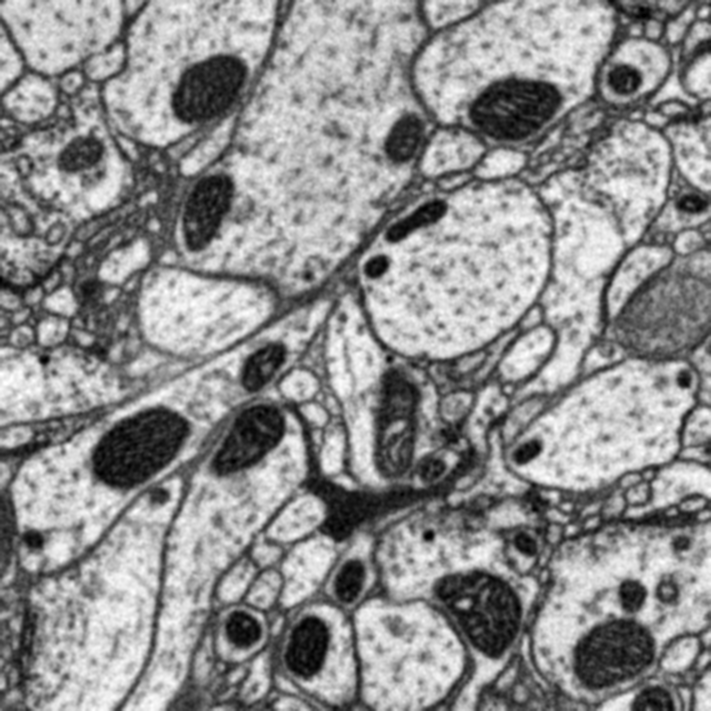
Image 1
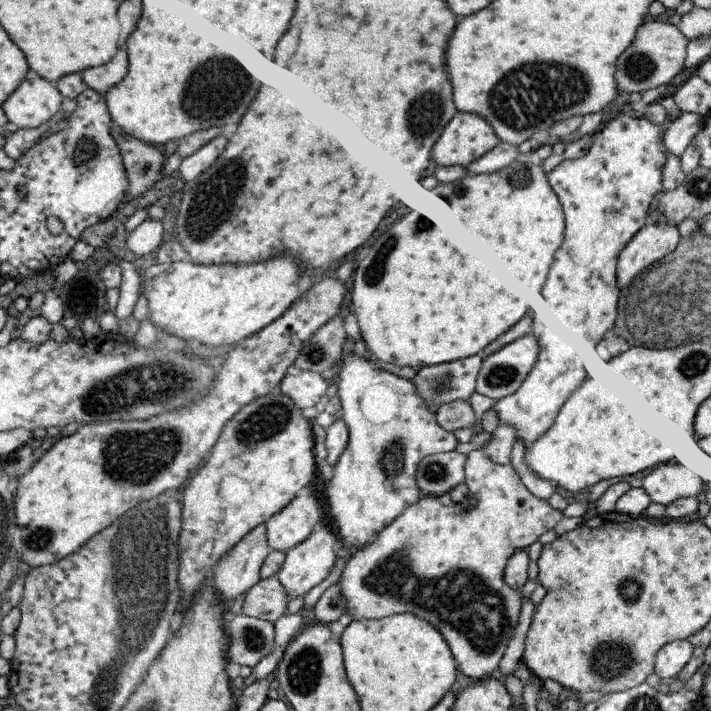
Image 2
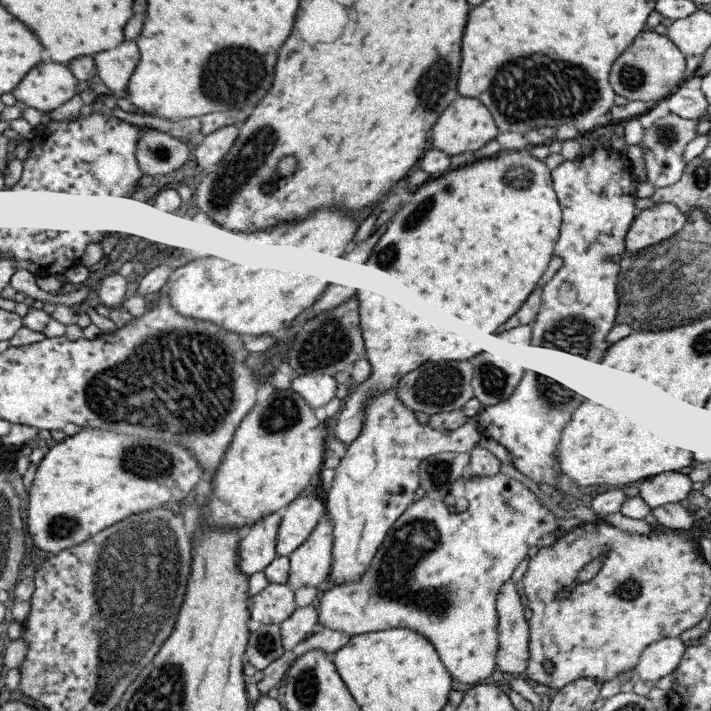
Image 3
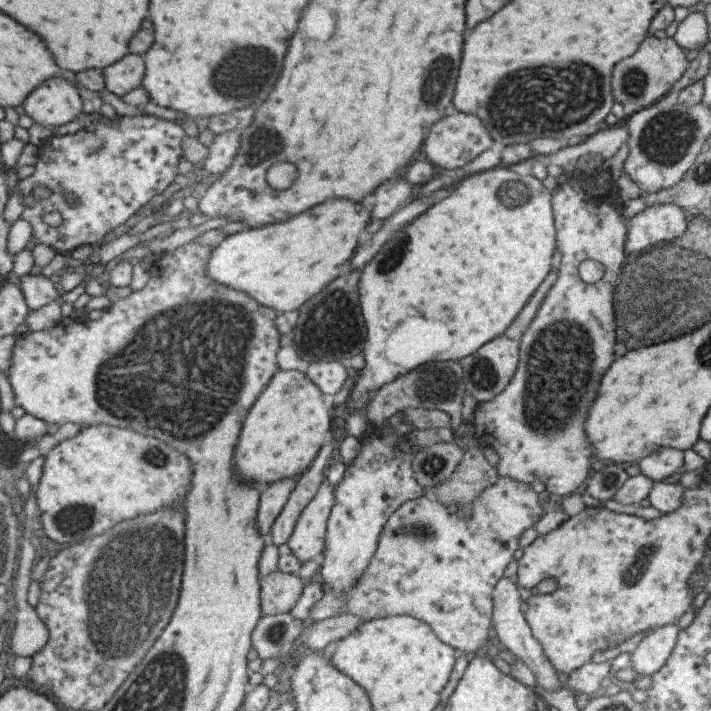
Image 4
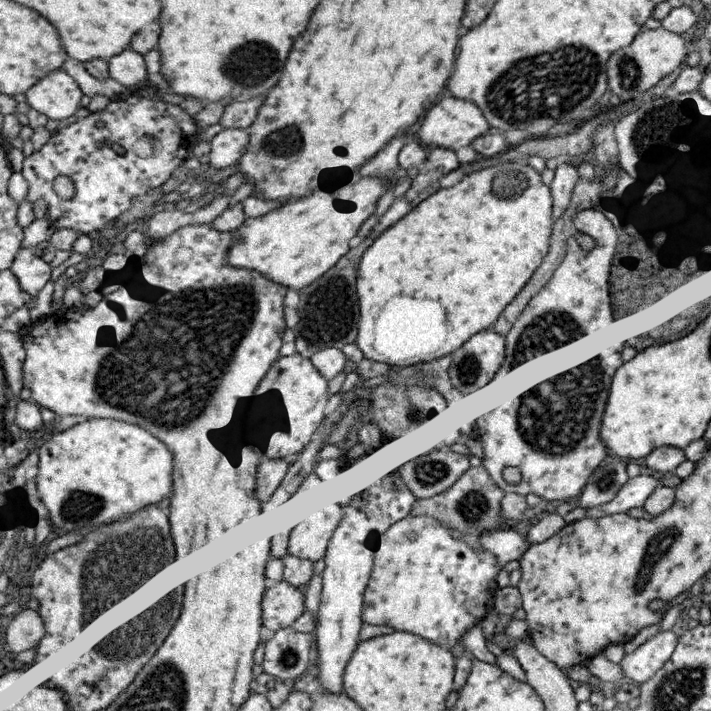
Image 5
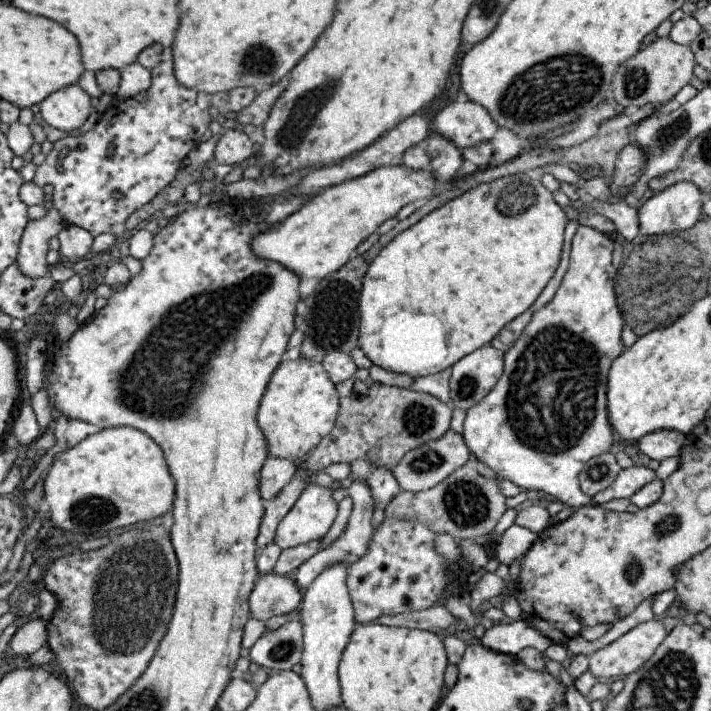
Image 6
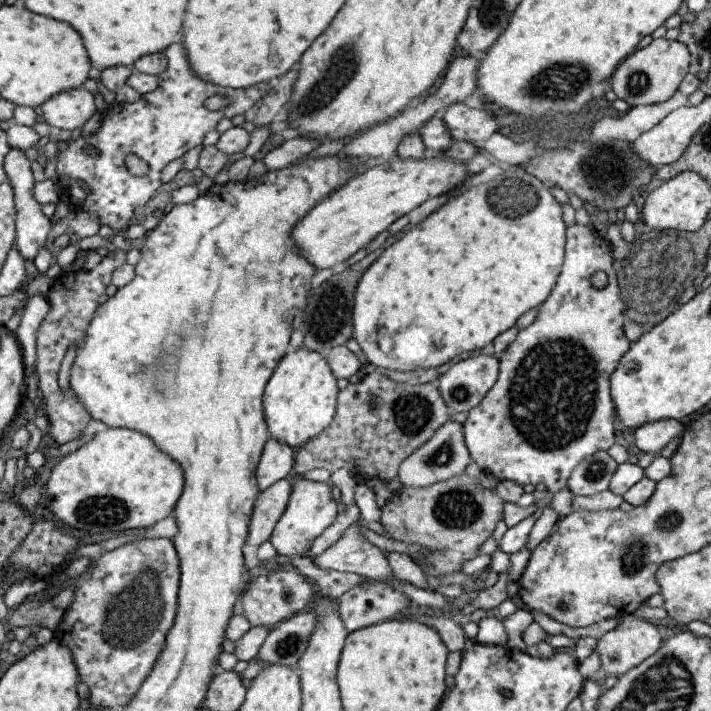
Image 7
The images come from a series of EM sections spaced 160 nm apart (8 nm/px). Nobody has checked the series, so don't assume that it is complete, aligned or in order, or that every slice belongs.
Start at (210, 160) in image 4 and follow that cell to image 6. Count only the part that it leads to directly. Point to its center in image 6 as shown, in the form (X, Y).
(232, 148)

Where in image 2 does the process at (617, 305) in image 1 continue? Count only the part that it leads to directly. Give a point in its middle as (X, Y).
(654, 242)

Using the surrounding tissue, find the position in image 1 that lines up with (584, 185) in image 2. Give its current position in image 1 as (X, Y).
(579, 192)

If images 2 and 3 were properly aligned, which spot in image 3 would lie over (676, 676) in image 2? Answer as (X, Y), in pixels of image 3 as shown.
(676, 679)

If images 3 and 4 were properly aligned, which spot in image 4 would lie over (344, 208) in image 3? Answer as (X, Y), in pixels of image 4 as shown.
(341, 219)

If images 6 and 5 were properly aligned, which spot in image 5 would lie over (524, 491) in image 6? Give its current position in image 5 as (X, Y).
(528, 498)

